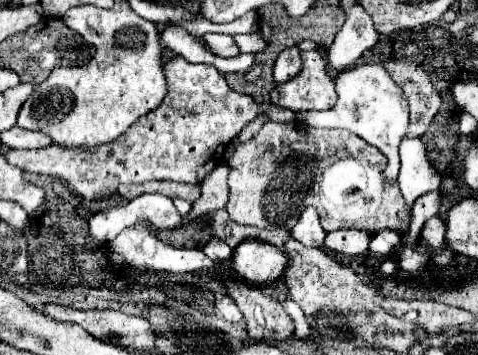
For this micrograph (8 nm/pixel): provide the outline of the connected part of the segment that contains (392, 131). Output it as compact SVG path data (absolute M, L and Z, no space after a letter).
M362 64L362 66L346 68L338 74L334 82L338 94L338 102L334 104L334 108L320 114L298 114L296 118L314 128L346 128L348 132L354 132L360 138L364 138L368 144L376 146L388 158L388 166L384 170L386 182L394 184L400 170L398 144L408 128L406 96L400 92L398 84L390 80L388 72L380 64Z

